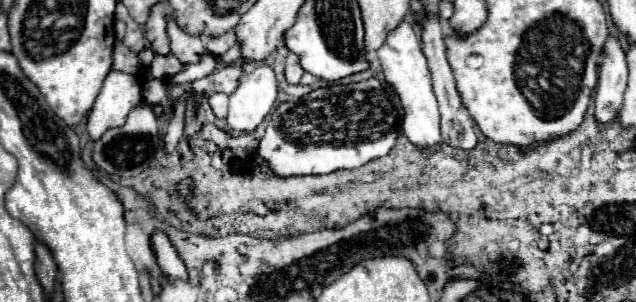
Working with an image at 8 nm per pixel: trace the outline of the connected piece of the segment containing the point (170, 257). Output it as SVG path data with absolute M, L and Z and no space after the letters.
M156 231L152 235L152 249L154 249L154 257L156 257L156 265L162 273L162 277L174 277L178 281L188 281L188 271L184 261L180 259L180 255L176 253L176 247L172 245L170 237L164 231Z

